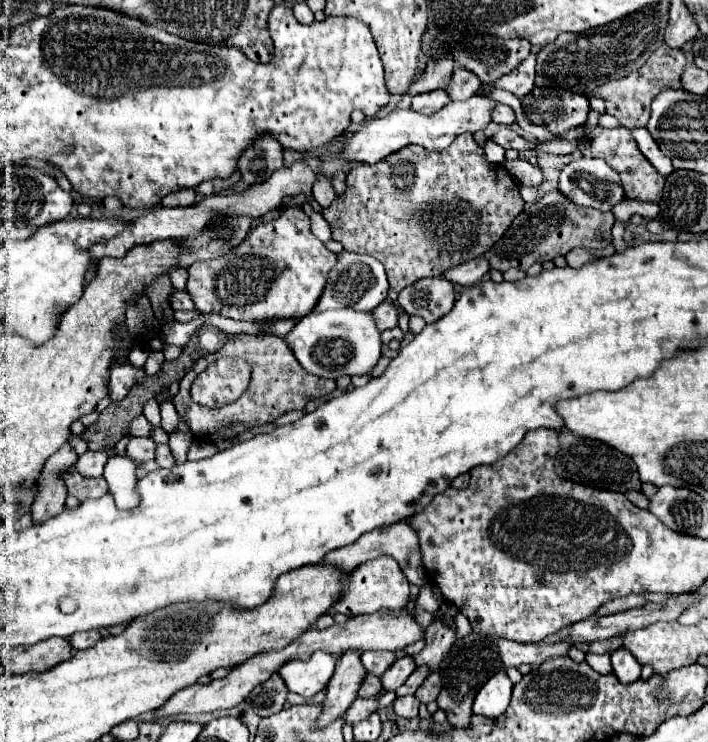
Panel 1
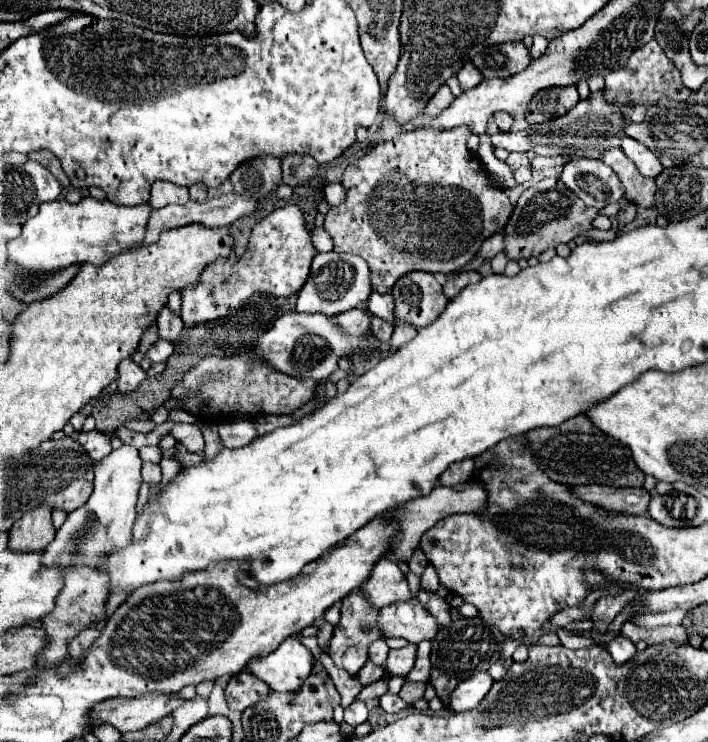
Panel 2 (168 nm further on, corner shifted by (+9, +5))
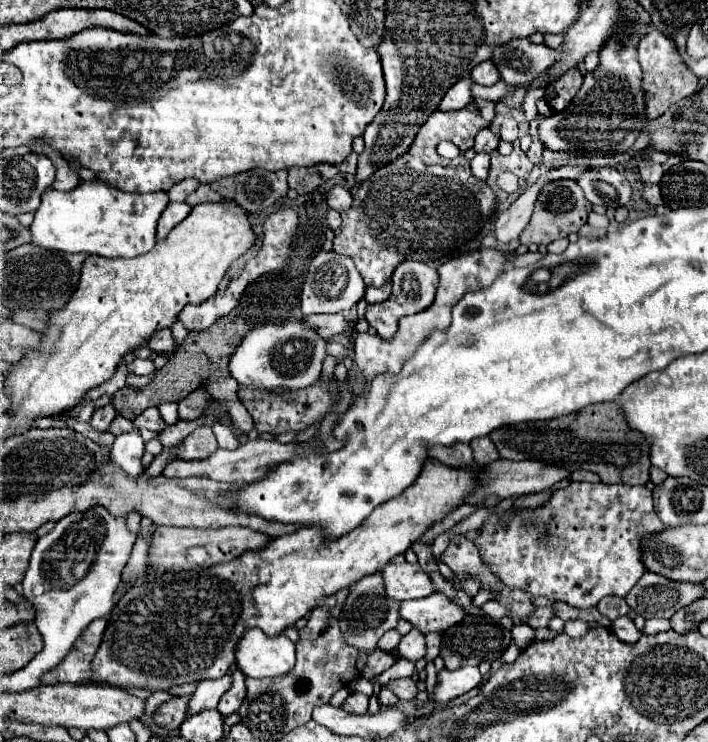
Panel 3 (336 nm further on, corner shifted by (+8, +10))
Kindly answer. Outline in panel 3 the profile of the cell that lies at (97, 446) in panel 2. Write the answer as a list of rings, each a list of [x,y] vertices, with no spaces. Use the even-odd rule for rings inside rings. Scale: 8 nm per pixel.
[[[107,404],[107,406],[99,408],[99,410],[95,410],[95,414],[91,418],[91,428],[97,430],[97,432],[107,432],[113,418],[115,418],[115,410],[113,410],[113,406]]]

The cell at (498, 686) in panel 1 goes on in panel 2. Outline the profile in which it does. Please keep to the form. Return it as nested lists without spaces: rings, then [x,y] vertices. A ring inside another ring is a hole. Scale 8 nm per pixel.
[[[486,671],[460,681],[460,685],[456,685],[456,689],[450,691],[448,709],[452,709],[452,711],[474,709],[486,697],[492,683],[494,683],[494,679]]]

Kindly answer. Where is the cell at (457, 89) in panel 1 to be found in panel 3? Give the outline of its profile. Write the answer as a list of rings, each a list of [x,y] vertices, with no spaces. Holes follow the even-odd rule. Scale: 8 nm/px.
[[[485,60],[473,68],[471,80],[481,86],[493,86],[495,82],[499,82],[499,74],[497,74],[497,68],[493,66],[493,62]]]

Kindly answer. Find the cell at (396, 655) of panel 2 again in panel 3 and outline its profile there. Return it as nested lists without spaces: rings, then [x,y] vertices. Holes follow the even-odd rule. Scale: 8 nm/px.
[[[411,630],[409,634],[405,634],[397,646],[397,656],[409,662],[421,660],[425,656],[425,636],[417,630]]]

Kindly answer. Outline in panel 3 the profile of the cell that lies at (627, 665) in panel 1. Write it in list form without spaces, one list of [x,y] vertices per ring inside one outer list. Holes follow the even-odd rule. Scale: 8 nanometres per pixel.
[[[627,616],[617,618],[617,620],[611,624],[611,630],[613,630],[613,634],[615,634],[621,642],[625,642],[625,644],[635,644],[635,642],[641,638],[641,632],[635,628],[635,624],[633,624]]]

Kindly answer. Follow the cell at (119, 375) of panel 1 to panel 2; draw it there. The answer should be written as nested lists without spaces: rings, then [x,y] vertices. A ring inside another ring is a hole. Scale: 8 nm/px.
[[[124,359],[118,367],[118,391],[120,393],[130,393],[134,391],[142,381],[146,379],[146,373],[140,365],[136,365],[132,359]]]

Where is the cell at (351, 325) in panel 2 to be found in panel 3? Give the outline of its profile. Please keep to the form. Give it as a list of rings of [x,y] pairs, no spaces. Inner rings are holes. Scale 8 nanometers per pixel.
[[[317,314],[317,316],[305,316],[305,322],[313,326],[323,338],[333,338],[345,332],[347,318],[345,314]]]

